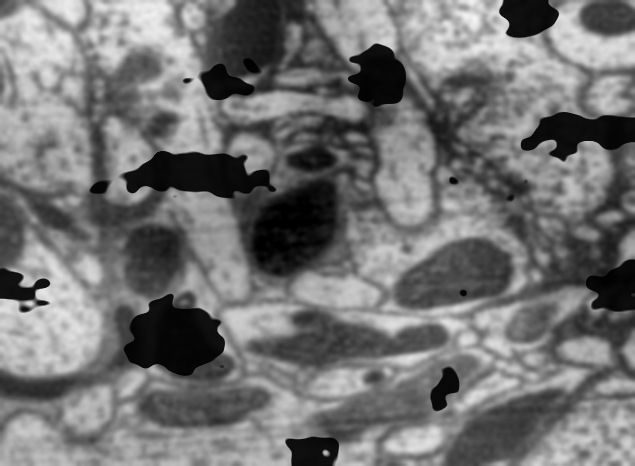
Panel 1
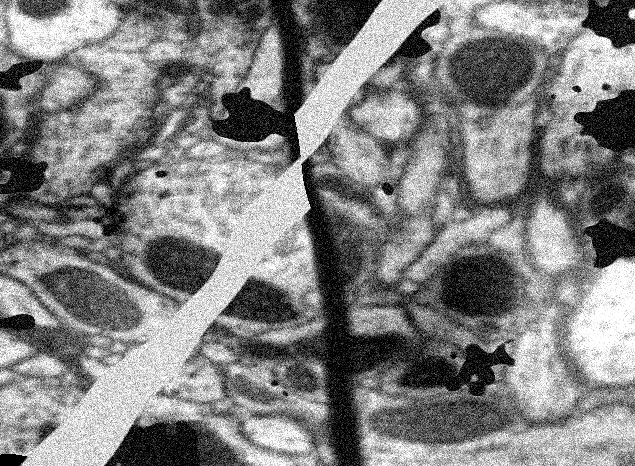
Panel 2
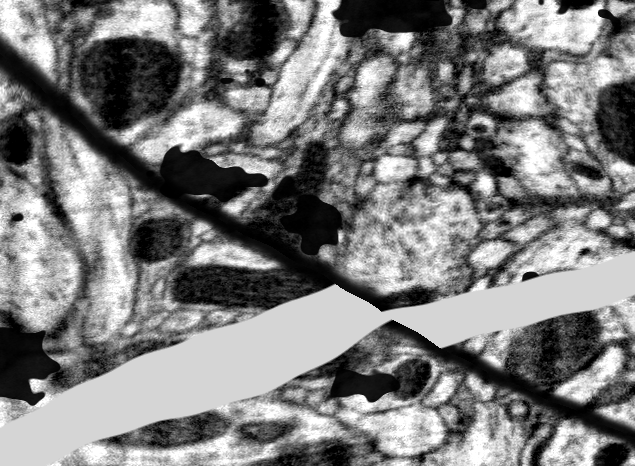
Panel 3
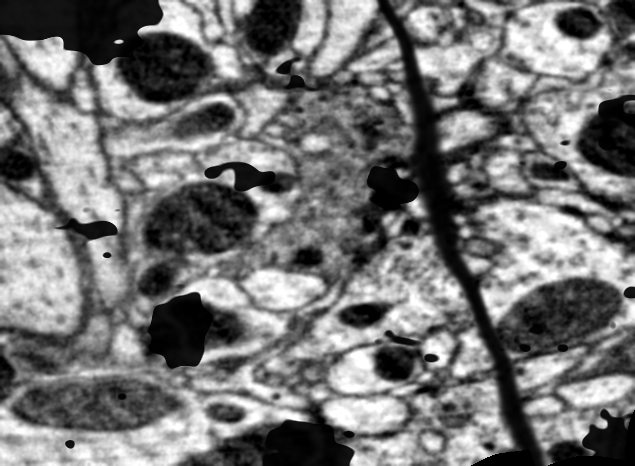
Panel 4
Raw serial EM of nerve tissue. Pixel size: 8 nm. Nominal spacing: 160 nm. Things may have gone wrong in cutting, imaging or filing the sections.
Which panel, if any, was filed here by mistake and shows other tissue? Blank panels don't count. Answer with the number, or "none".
none

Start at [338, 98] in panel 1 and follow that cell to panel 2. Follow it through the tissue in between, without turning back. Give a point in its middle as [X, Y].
[388, 117]

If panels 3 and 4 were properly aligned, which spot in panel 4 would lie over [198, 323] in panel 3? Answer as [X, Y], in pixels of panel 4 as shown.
[208, 370]

